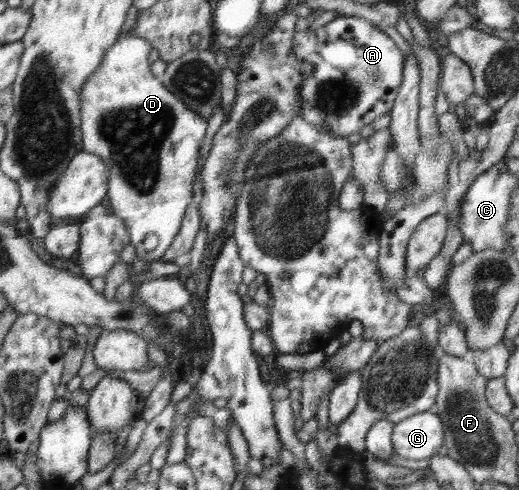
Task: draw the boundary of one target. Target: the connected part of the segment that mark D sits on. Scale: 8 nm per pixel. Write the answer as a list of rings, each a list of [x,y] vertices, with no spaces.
[[[134,34],[121,36],[106,50],[96,71],[80,89],[83,151],[98,154],[106,162],[111,210],[126,224],[130,243],[138,254],[138,264],[162,259],[177,236],[185,211],[193,203],[196,168],[208,127],[204,116],[190,110],[150,73],[148,55],[152,49],[145,38]]]

